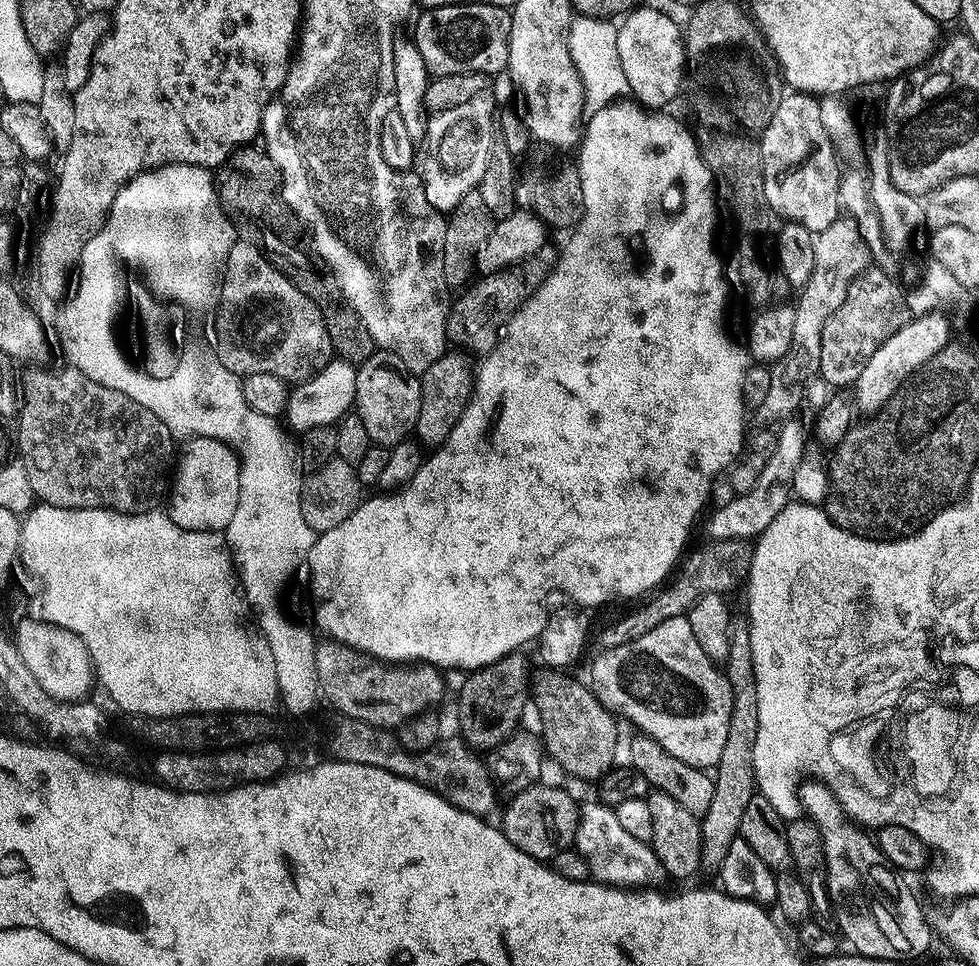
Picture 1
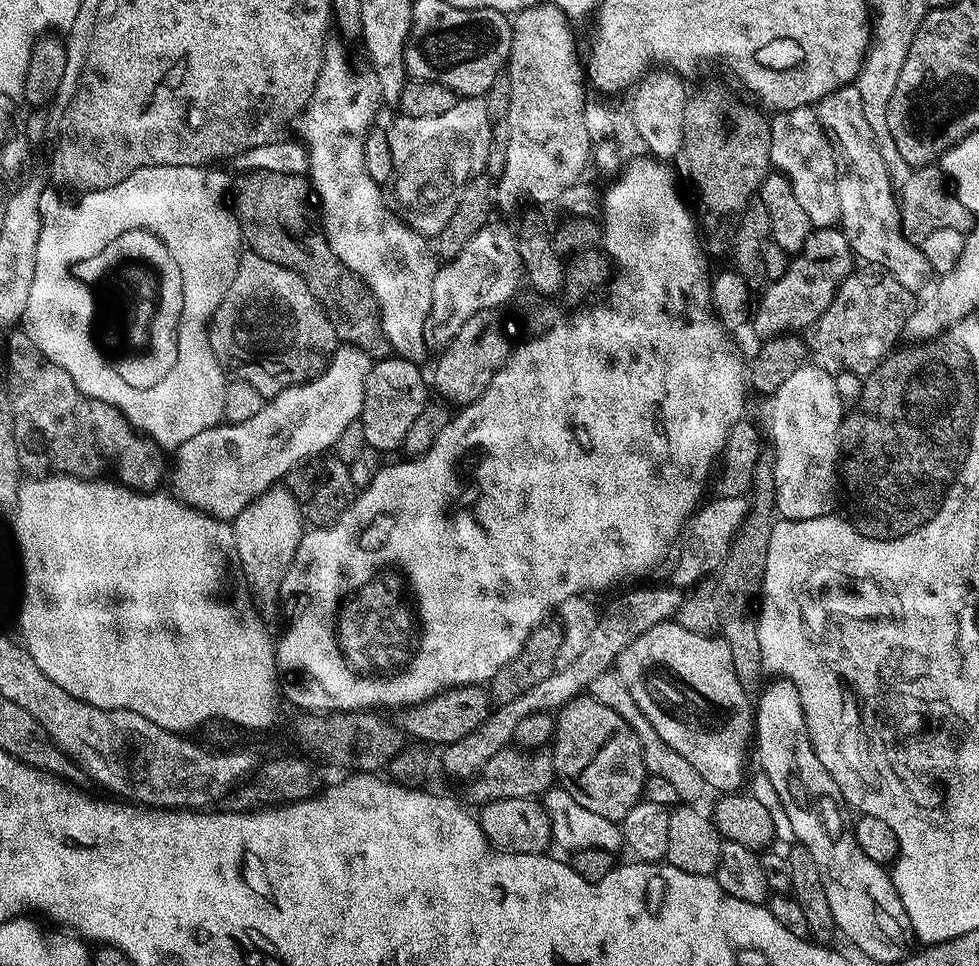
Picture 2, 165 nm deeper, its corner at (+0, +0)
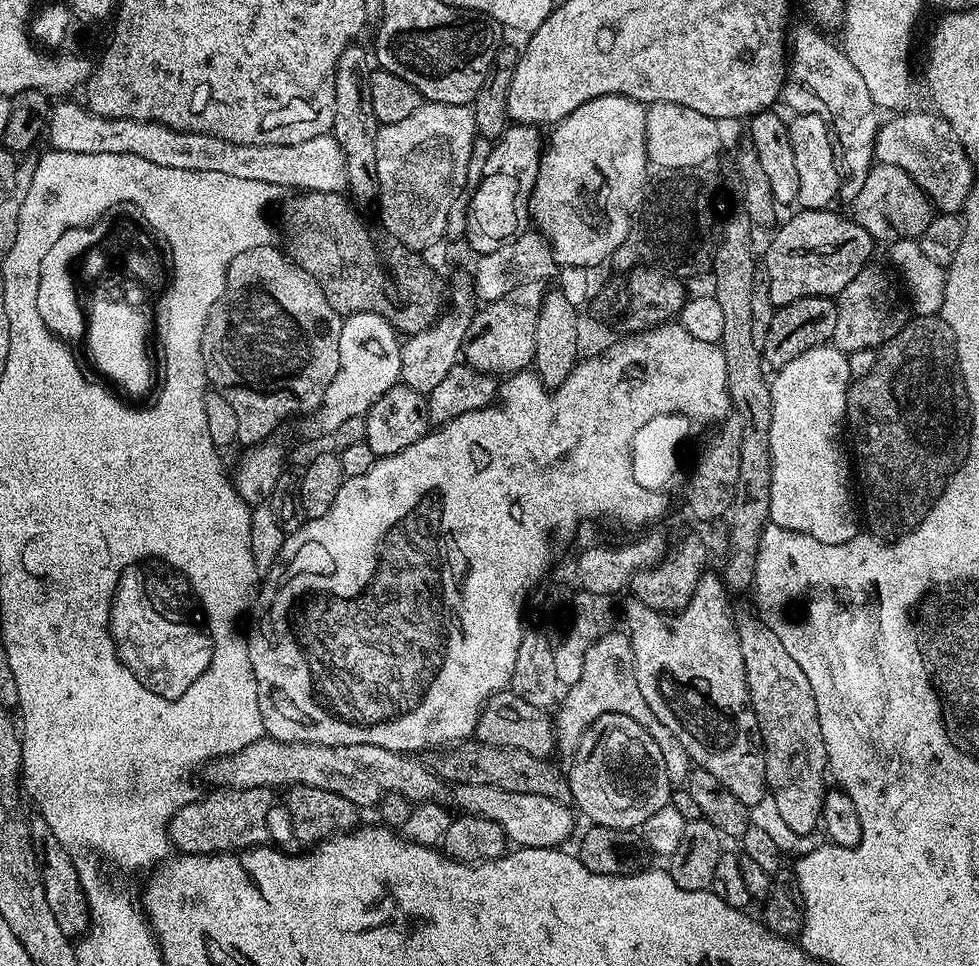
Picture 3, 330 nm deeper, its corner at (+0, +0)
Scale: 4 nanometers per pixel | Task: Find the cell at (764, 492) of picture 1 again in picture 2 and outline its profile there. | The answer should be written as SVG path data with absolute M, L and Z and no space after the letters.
M716 496L714 498L712 502L701 505L685 521L678 542L678 545L680 544L678 569L675 570L672 576L675 587L693 587L695 585L693 583L700 578L710 572L715 573L723 564L737 530L740 529L742 522L748 516L751 503L745 497L726 498L725 496Z

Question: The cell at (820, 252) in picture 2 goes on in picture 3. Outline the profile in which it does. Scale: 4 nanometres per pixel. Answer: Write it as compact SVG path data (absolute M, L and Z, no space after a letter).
M805 208L797 209L784 224L783 222L773 231L775 232L766 252L764 267L770 277L770 299L776 307L788 305L798 298L830 296L836 297L846 288L863 268L869 265L876 242L871 234L858 226L849 215L834 212L834 209Z

